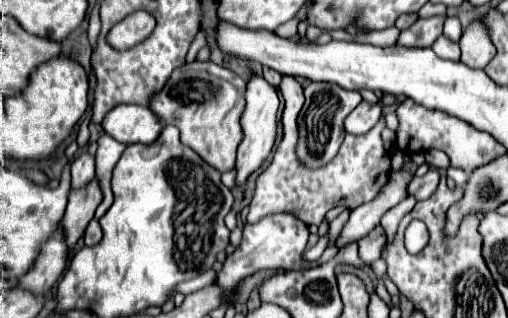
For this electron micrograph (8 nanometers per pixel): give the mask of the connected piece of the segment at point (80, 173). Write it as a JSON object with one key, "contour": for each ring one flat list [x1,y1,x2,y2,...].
{"contour":[[80,153,72,163,72,187,84,187,94,177,94,155]]}

